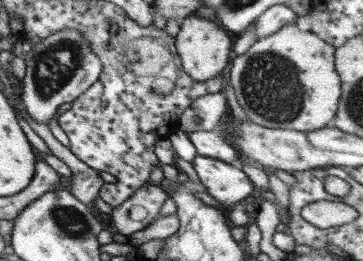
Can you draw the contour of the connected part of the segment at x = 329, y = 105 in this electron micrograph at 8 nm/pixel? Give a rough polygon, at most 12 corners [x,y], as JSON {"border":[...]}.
{"border":[[298,24],[256,40],[230,81],[252,123],[327,127],[335,47]]}

